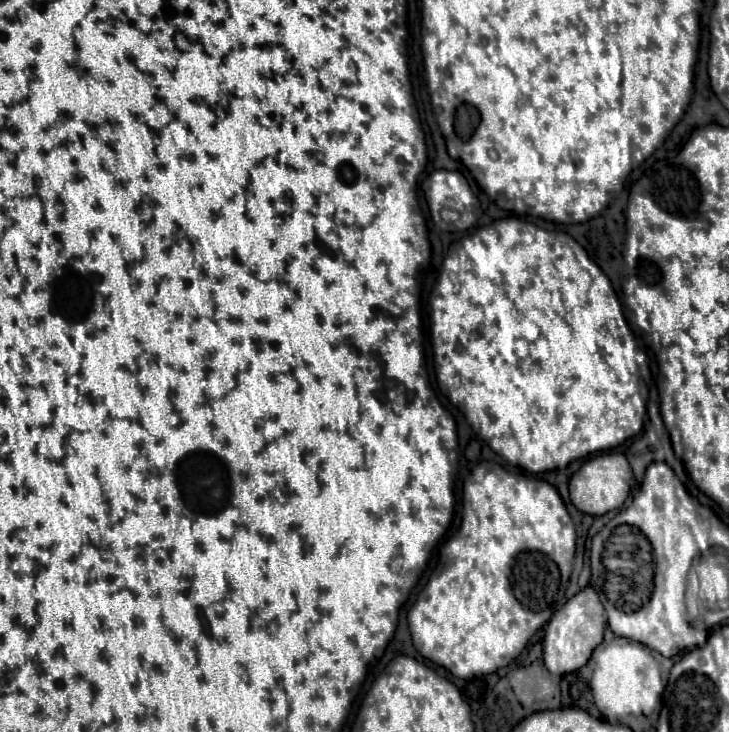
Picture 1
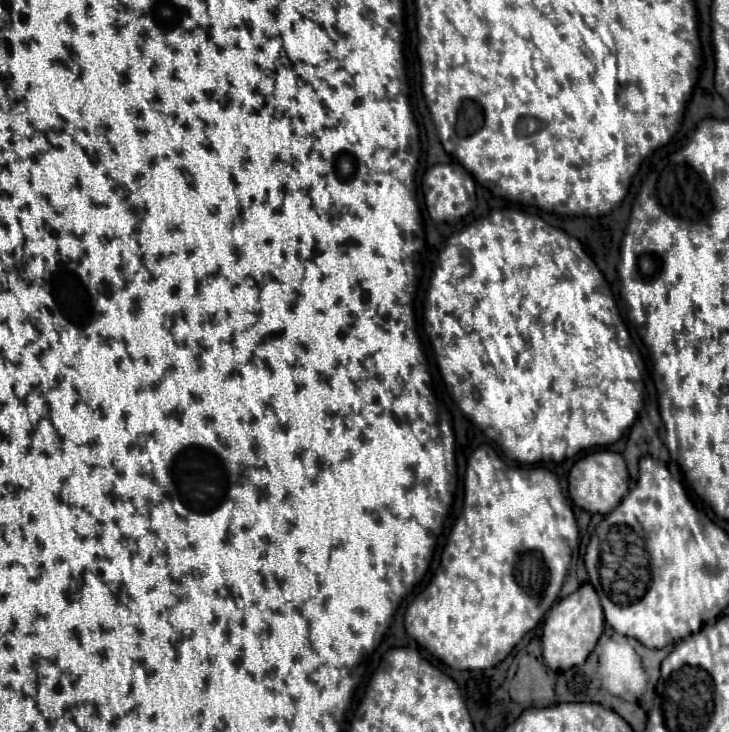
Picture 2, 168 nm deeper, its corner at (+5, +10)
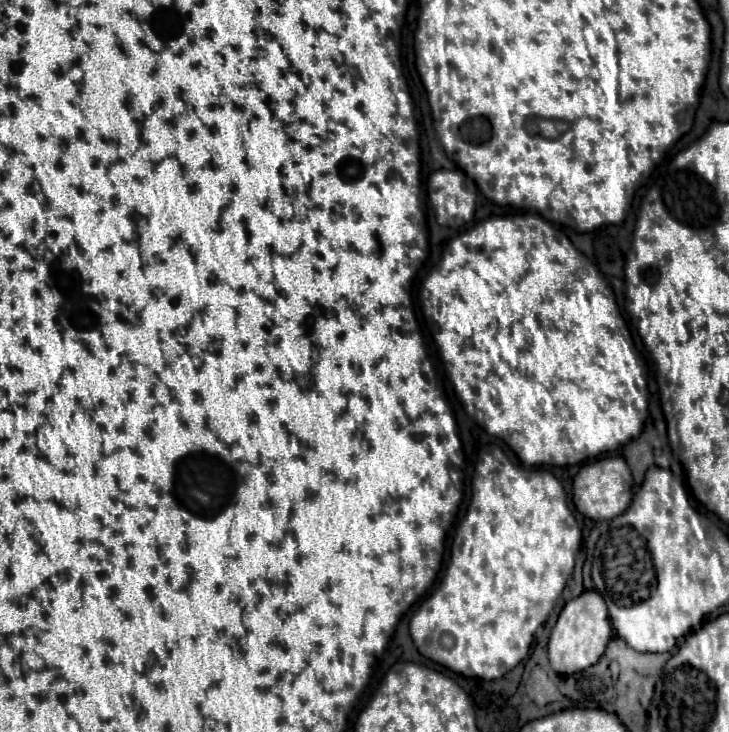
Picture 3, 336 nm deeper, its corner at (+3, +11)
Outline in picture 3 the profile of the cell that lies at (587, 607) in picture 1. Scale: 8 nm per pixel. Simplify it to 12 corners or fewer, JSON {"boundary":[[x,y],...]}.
{"boundary":[[596,590],[572,598],[548,640],[556,674],[596,664],[612,636]]}

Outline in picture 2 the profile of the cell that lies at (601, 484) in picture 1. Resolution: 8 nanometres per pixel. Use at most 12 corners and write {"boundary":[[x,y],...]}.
{"boundary":[[596,451],[572,467],[568,493],[608,515],[628,493],[624,457]]}

